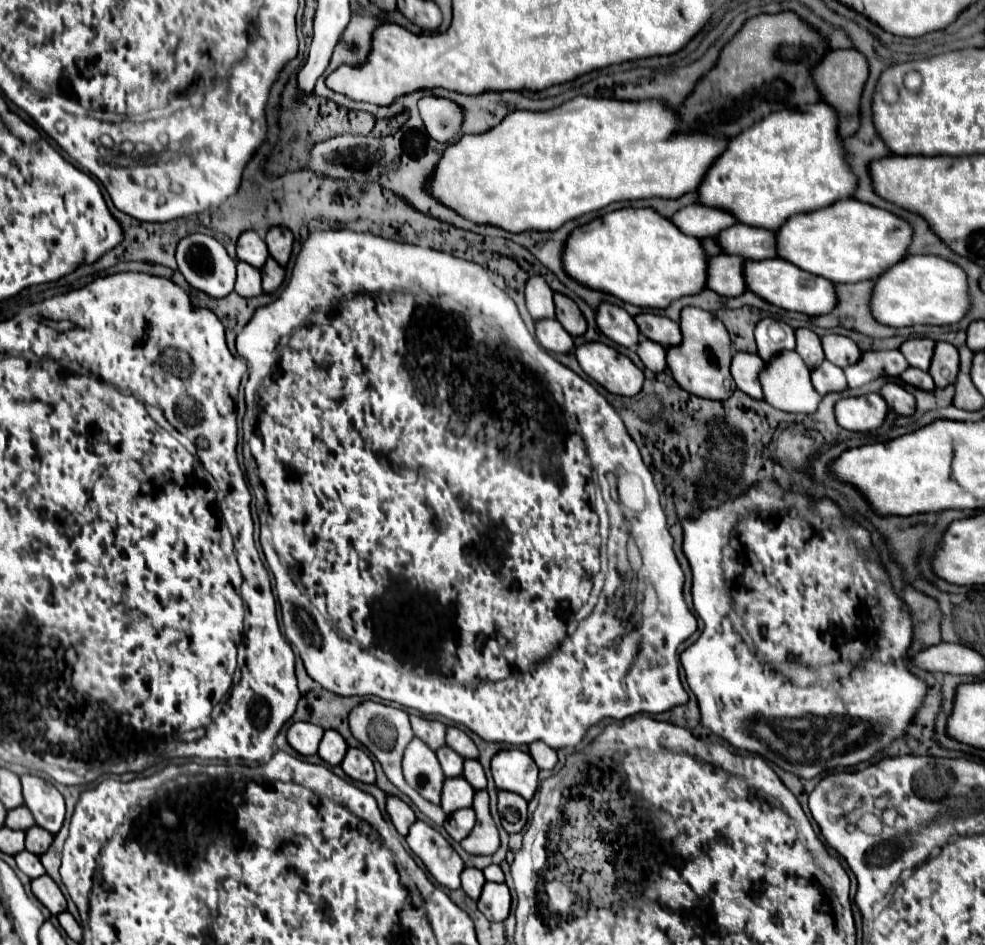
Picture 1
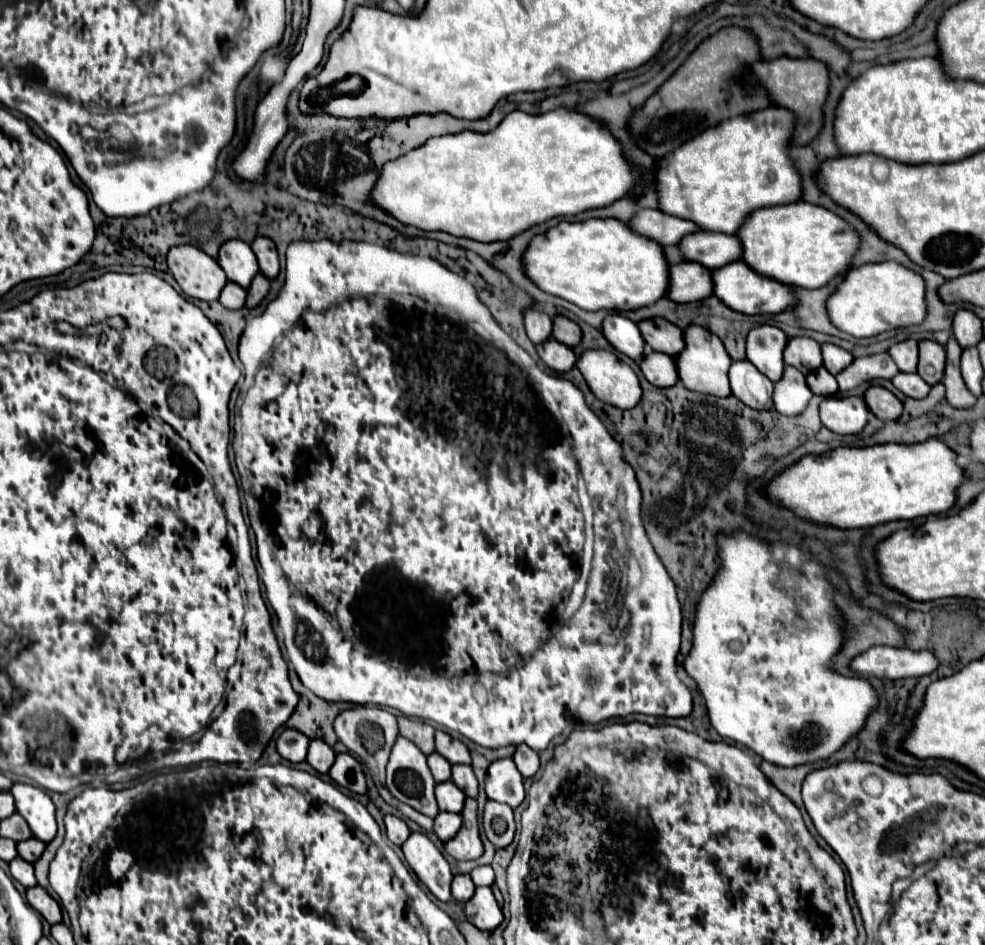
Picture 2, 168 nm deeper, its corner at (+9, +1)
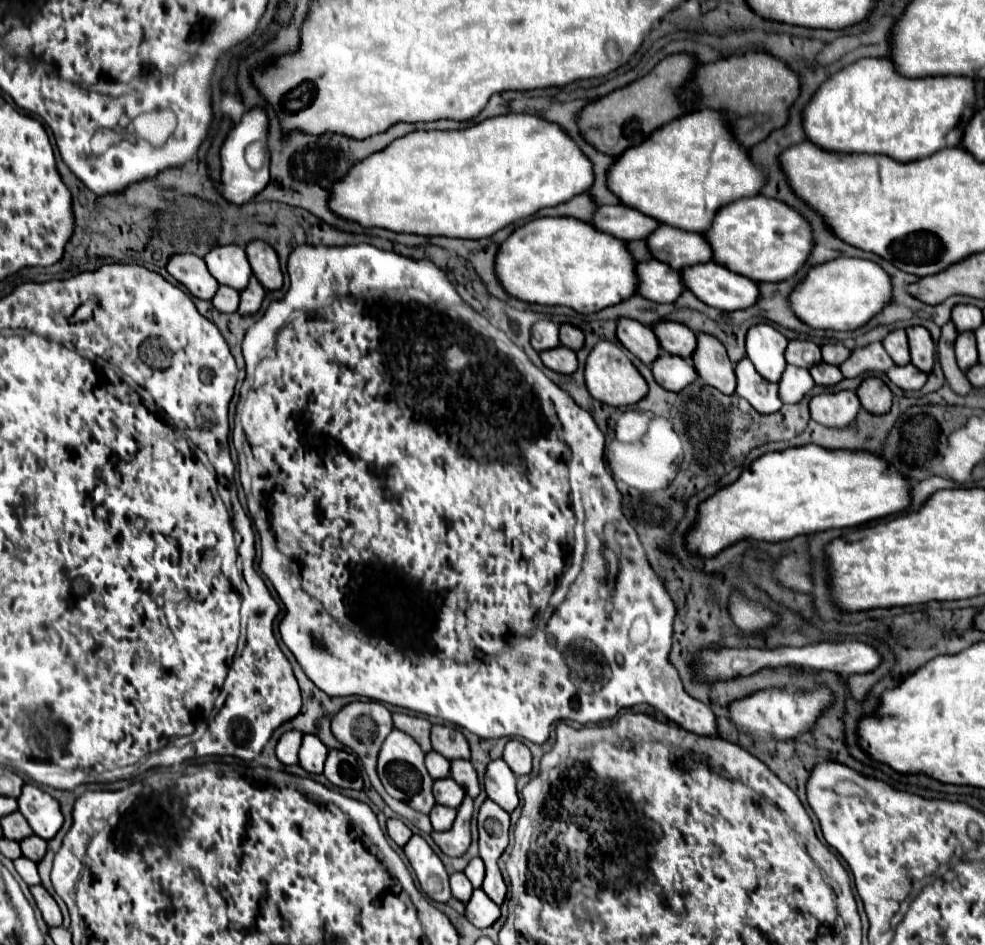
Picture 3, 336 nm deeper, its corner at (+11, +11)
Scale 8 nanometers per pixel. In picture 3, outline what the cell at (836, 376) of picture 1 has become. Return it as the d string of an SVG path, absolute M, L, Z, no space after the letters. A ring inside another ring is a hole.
M818 363L816 367L810 369L812 379L816 381L816 385L836 385L844 379L844 375L840 373L840 369L836 365L828 365L828 363Z

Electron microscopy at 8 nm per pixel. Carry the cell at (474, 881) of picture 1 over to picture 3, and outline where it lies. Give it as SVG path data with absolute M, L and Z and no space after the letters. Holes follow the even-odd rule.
M454 873L450 877L450 889L452 889L452 897L462 901L462 903L468 903L470 895L474 891L474 887L470 885L470 881L468 881L468 877L464 873Z

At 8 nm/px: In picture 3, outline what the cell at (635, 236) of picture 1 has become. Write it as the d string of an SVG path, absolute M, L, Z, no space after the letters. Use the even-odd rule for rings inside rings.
M542 217L518 227L498 249L494 273L504 291L532 305L562 305L592 315L636 293L636 263L626 243L572 217Z

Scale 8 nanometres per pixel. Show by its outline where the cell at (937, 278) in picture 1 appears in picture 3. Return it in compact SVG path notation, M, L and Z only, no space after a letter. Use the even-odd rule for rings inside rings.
M838 257L822 265L814 265L806 277L788 295L792 313L812 329L854 331L868 323L892 299L892 285L886 271L868 261L854 257Z

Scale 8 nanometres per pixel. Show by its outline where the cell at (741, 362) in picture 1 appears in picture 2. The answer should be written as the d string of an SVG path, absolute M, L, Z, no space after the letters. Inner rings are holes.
M748 359L732 361L730 387L732 395L752 409L772 409L772 381L762 375Z

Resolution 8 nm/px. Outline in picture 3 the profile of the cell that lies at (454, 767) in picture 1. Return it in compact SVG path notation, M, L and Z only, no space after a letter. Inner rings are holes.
M430 751L426 755L426 769L432 779L444 779L450 775L450 761L446 757L442 757L440 753Z

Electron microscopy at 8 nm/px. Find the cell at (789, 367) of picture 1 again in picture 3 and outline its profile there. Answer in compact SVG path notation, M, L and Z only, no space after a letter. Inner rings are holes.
M794 365L786 367L778 385L780 385L782 403L798 403L814 387L808 369L800 369Z

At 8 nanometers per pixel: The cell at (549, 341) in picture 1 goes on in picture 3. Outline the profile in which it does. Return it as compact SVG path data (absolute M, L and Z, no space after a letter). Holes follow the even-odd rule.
M556 347L552 351L544 351L540 353L542 357L542 363L556 371L556 373L562 373L562 375L572 375L576 369L578 369L578 359L576 359L576 353L574 351L568 351L566 347Z

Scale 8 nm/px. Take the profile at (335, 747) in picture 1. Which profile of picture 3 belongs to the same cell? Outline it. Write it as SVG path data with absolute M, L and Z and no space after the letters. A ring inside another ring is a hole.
M304 735L302 747L298 751L298 763L304 771L322 773L326 755L328 755L328 749L324 743L320 743L320 739L316 739L316 735Z

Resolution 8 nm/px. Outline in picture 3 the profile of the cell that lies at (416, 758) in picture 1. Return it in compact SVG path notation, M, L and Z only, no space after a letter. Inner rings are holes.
M394 729L392 735L388 735L388 739L384 741L384 747L380 749L378 777L380 777L388 795L392 795L398 801L408 803L412 809L416 809L420 813L430 813L430 809L436 803L434 795L432 795L434 781L424 767L424 753L422 753L420 745L410 735L402 733L398 729Z

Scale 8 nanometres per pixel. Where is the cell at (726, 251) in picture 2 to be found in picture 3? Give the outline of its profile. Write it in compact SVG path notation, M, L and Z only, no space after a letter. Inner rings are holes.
M660 225L652 235L648 235L646 245L656 261L662 261L672 269L684 269L690 265L712 261L712 249L706 243L704 235L668 225Z

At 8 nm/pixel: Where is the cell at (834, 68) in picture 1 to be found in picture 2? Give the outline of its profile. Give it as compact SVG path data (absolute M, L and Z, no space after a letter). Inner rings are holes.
M778 57L772 61L758 61L754 65L754 75L770 89L774 103L780 107L786 107L796 113L798 127L794 129L794 145L808 145L824 125L824 103L828 99L828 87L830 87L830 75L828 65L806 57L806 59L790 59L790 57Z

